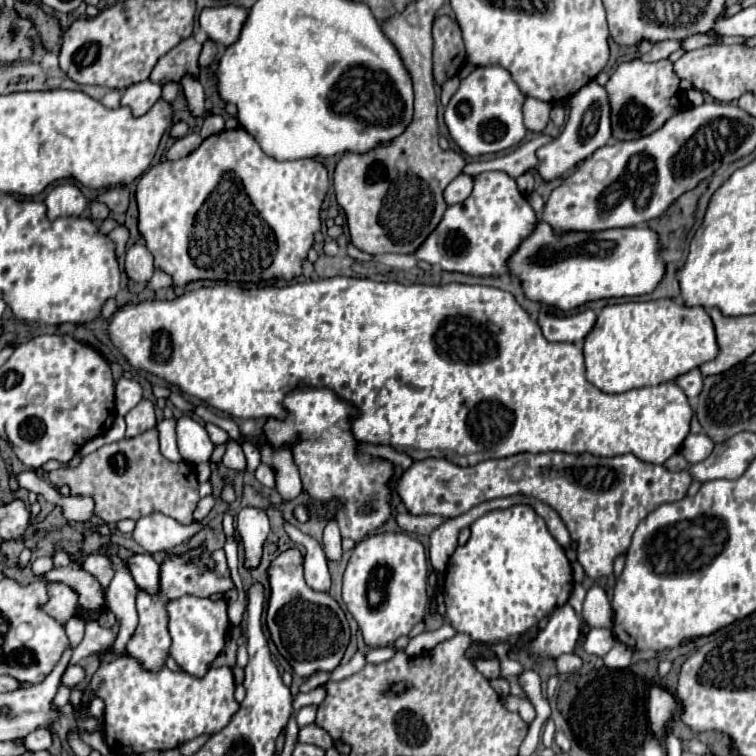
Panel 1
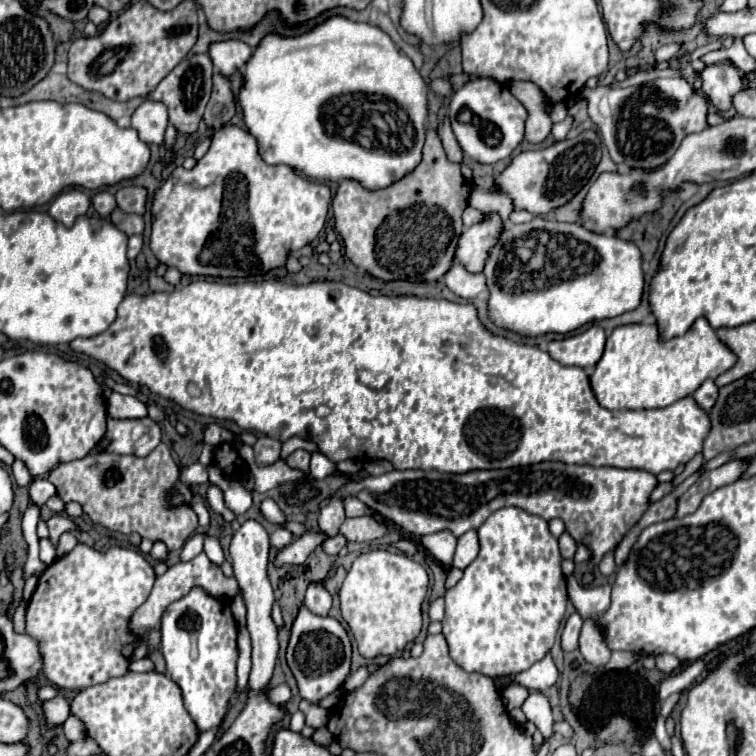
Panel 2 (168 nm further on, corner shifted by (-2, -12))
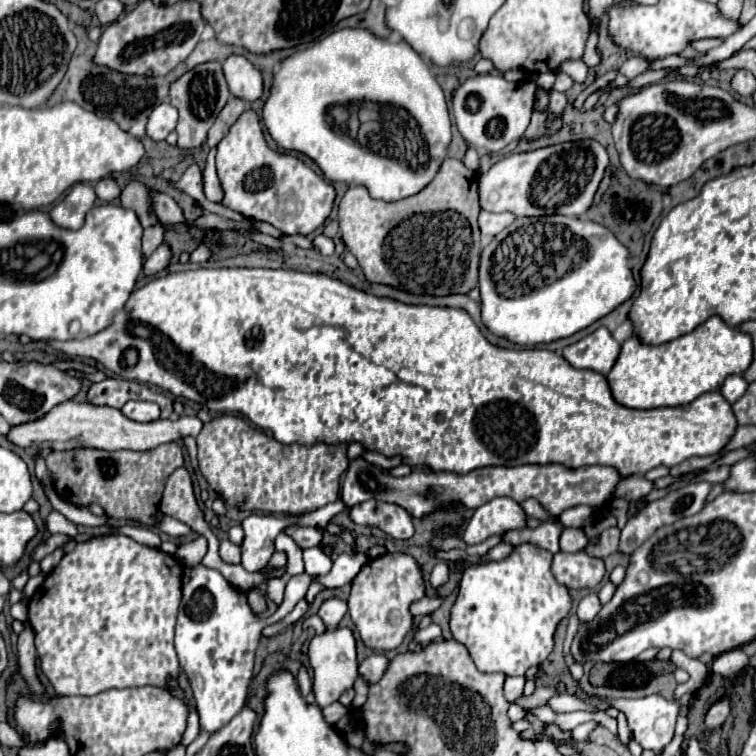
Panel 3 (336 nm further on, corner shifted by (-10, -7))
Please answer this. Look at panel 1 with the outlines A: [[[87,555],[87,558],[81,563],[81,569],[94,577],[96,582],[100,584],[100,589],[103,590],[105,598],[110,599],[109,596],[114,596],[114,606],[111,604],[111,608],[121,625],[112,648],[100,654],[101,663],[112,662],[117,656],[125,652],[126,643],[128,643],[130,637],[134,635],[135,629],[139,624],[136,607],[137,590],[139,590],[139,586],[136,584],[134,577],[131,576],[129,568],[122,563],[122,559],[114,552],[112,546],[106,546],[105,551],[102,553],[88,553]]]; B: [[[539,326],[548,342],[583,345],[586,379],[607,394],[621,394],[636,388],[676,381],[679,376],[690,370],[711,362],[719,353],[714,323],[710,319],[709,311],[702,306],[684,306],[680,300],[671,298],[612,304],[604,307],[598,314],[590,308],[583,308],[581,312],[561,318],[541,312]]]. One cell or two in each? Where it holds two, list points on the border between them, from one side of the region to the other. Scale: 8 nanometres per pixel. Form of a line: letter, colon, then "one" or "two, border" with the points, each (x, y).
A: two, border (105, 550), (111, 560), (114, 572), (104, 592)
B: two, border (598, 314), (595, 324), (583, 340), (583, 344)

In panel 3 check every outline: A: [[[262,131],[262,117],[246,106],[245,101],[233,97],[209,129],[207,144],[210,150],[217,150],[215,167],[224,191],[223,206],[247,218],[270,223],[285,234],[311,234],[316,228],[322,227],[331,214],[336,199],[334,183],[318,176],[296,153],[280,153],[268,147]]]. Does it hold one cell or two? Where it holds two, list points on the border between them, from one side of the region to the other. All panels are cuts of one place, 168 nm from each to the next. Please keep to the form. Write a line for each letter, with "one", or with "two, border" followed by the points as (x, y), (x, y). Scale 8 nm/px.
A: two, border (247, 106), (217, 143), (216, 148)

